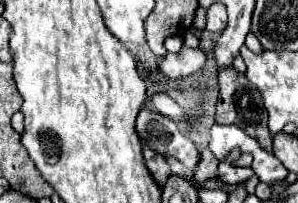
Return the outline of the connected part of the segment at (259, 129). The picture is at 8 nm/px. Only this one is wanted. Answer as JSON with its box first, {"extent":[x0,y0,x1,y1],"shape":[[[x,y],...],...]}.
{"extent":[215,67,271,151],"shape":[[[223,67],[219,69],[219,99],[217,99],[217,113],[215,113],[215,121],[217,123],[233,123],[237,127],[241,127],[245,133],[253,135],[261,147],[265,147],[267,151],[271,151],[271,133],[267,129],[267,109],[261,103],[261,95],[259,89],[253,87],[253,83],[245,77],[245,73],[235,71],[235,67]]]}

